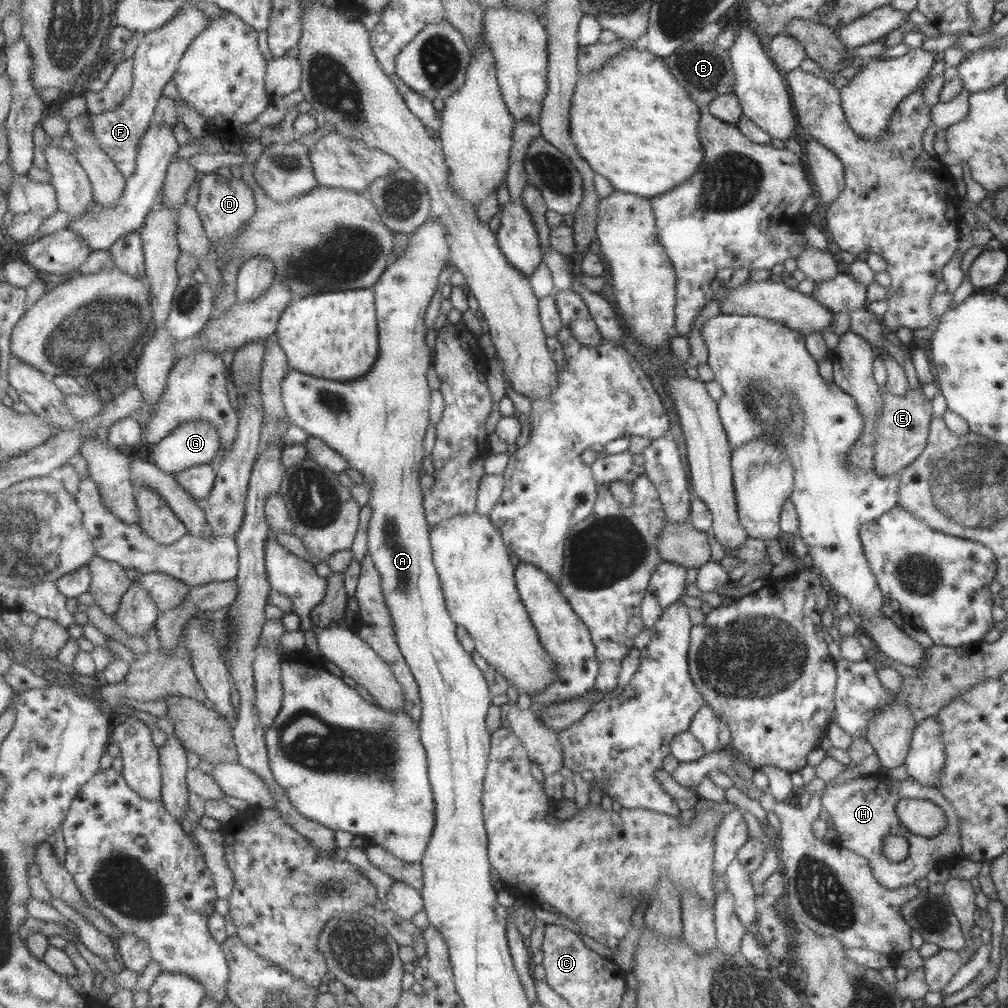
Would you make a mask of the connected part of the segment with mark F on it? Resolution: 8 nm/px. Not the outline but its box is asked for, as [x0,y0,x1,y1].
[91,2,211,179]

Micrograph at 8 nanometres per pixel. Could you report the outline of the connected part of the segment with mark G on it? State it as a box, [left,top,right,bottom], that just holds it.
[152,422,221,477]

